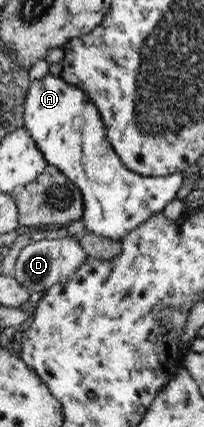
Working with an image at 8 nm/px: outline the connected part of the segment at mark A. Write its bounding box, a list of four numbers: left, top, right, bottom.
[24,73,183,241]

